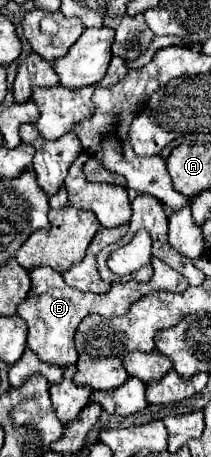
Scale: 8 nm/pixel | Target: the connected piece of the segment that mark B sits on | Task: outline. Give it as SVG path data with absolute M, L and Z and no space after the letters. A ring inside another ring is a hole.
M151 257L153 263L153 279L149 283L137 283L137 281L127 281L127 283L113 283L109 293L97 295L97 293L83 293L79 289L69 287L63 277L47 267L47 265L39 265L33 267L29 271L31 275L31 291L29 297L25 301L19 303L17 307L17 315L21 319L25 319L29 333L27 333L27 347L31 351L35 351L39 355L39 359L43 359L45 363L55 363L59 367L65 365L75 365L77 363L77 351L75 351L75 343L73 343L73 335L79 327L79 323L91 315L91 313L101 313L105 317L117 317L117 315L125 315L133 303L137 303L141 297L155 293L155 291L173 291L173 293L183 293L189 283L187 279L171 269L169 265L165 265L161 259Z

